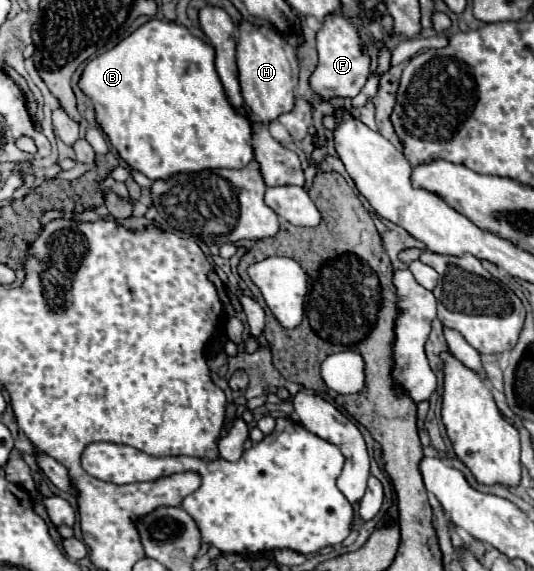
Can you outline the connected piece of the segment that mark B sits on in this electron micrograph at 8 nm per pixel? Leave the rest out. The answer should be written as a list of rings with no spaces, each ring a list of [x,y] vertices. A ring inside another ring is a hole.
[[[157,19],[147,21],[113,49],[89,61],[79,77],[79,89],[91,101],[95,119],[119,157],[129,169],[143,173],[151,181],[203,169],[243,169],[253,161],[253,149],[249,145],[251,125],[227,101],[215,71],[215,49],[203,39],[193,37],[183,25]]]

